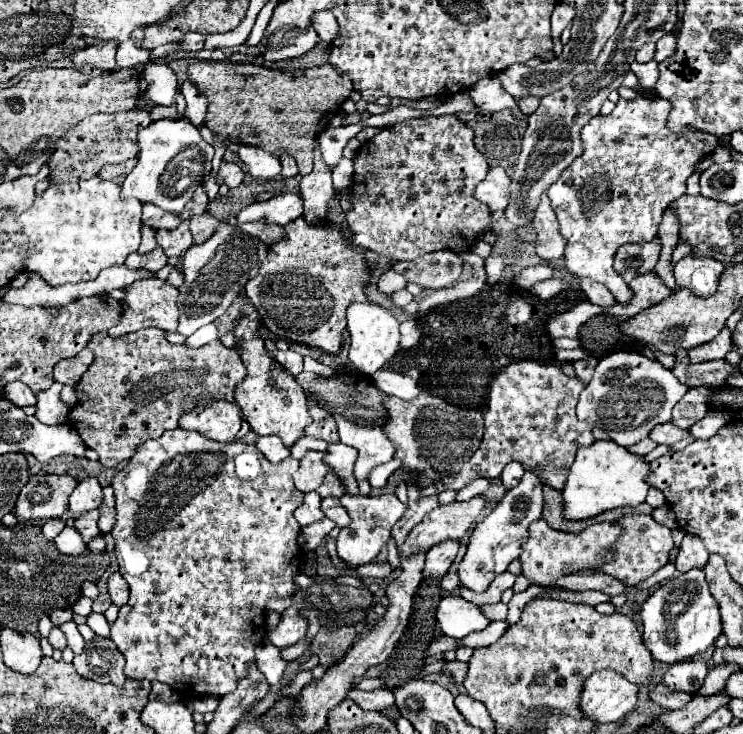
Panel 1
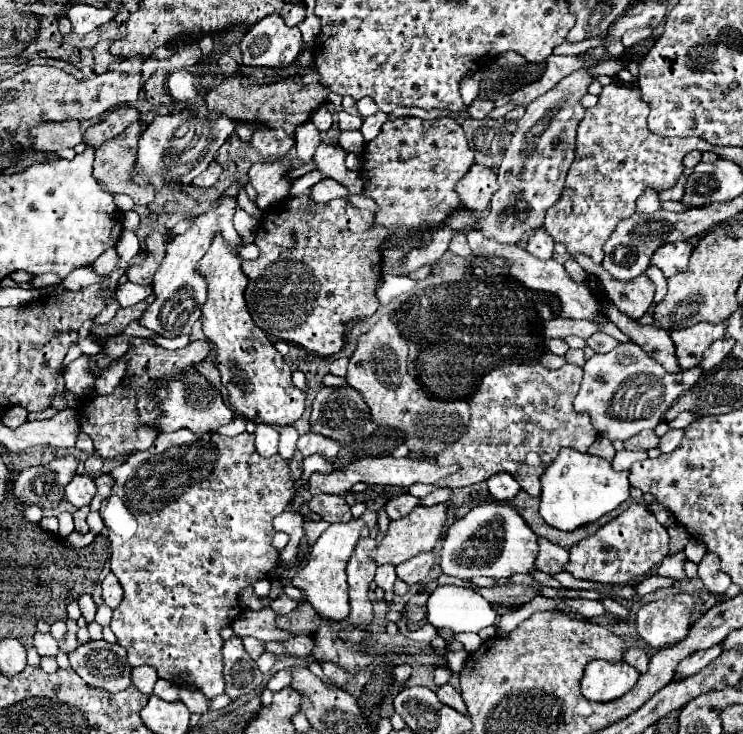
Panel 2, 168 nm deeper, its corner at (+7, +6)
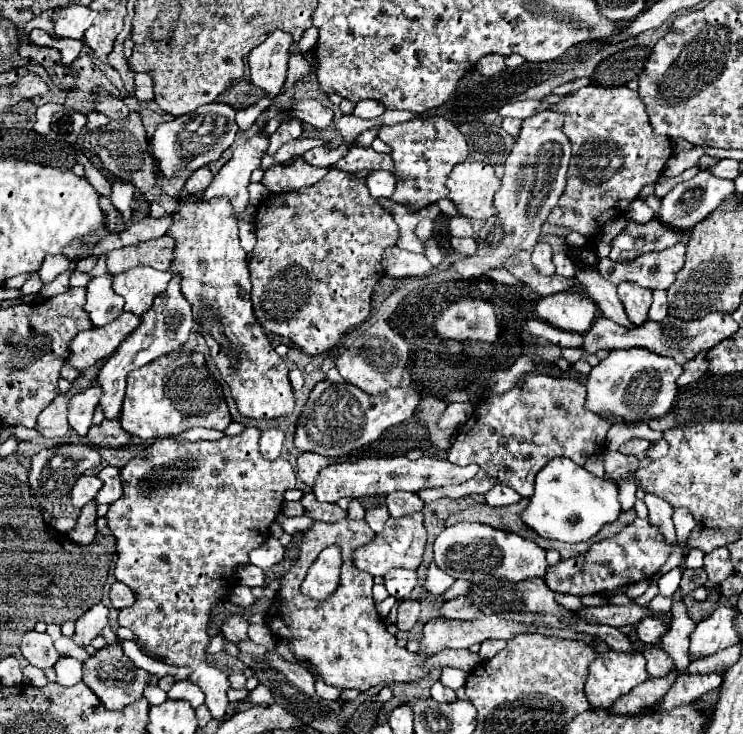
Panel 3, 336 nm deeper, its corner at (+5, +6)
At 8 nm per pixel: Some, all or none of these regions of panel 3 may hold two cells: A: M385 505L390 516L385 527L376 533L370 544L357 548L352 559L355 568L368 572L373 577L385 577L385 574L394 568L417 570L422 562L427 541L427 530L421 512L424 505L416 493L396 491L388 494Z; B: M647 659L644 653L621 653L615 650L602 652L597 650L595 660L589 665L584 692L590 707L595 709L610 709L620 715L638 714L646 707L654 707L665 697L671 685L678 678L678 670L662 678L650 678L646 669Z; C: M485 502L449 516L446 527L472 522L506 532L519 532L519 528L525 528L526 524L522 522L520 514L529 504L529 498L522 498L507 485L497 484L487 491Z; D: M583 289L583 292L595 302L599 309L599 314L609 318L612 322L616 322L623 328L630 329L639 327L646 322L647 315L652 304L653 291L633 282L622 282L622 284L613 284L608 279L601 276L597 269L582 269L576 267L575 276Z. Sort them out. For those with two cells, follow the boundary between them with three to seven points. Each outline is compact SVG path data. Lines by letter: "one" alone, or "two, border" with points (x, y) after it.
A: two, border (420, 512), (415, 511), (398, 517), (390, 517)
B: two, border (649, 678), (620, 696), (610, 708)
C: two, border (522, 499), (515, 503), (498, 507), (492, 507), (486, 503)
D: two, border (617, 285), (616, 292), (624, 312), (634, 326)

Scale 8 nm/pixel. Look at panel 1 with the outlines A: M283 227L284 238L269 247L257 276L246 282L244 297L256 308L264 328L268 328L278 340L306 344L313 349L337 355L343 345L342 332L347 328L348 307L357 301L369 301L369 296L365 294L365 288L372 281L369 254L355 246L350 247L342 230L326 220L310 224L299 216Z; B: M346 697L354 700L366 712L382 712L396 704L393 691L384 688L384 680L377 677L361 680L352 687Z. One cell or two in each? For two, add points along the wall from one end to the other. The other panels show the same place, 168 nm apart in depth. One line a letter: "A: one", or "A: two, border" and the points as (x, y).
A: one
B: two, border (352, 688), (372, 690), (380, 687), (385, 689)

